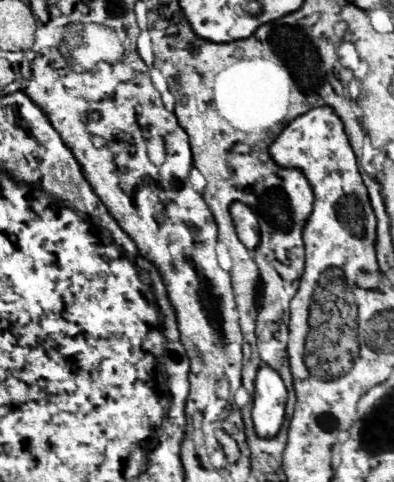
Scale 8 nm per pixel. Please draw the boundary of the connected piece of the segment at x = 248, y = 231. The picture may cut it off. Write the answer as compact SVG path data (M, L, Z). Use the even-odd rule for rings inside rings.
M234 202L230 206L230 214L236 226L236 234L240 238L240 242L248 248L254 250L258 246L258 218L254 216L254 212L242 204L242 202Z

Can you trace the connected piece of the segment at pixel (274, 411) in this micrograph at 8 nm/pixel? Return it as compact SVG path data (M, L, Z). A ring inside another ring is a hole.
M264 366L256 376L254 408L252 420L254 430L262 438L274 438L284 424L284 406L286 406L286 386L276 370Z

